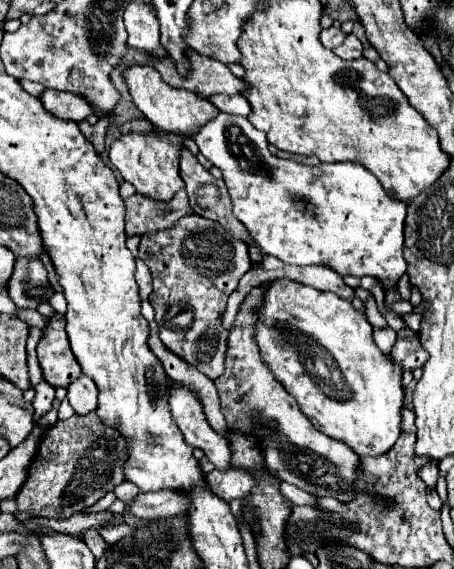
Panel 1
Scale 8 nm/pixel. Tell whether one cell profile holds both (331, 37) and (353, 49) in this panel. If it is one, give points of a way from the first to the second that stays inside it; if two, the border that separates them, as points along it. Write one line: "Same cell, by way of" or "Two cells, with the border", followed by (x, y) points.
Two cells, with the border (333, 50), (336, 47), (339, 47), (344, 42), (344, 39), (347, 37), (347, 35)

